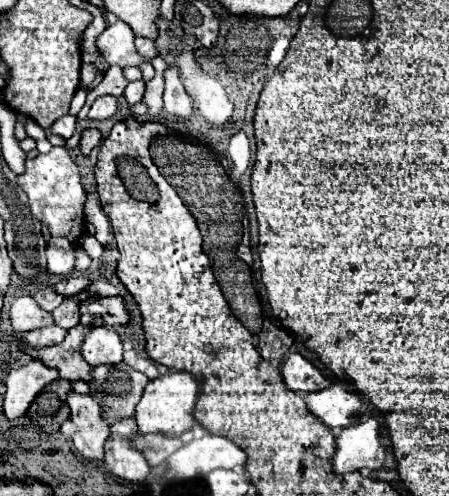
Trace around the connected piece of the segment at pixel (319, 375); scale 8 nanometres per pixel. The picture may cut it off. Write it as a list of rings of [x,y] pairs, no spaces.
[[[289,354],[283,364],[283,378],[293,392],[319,392],[331,386],[331,380],[301,354]]]

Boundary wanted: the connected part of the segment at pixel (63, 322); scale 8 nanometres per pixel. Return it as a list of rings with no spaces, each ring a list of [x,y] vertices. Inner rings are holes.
[[[65,299],[62,304],[60,304],[54,310],[54,321],[57,325],[68,330],[75,326],[75,324],[79,324],[79,306],[81,306],[81,302],[77,302],[77,300]]]

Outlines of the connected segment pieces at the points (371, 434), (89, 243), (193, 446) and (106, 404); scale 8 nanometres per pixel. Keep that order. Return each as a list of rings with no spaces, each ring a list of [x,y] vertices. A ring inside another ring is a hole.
[[[371,418],[363,424],[335,430],[337,450],[333,456],[333,468],[337,474],[355,472],[361,468],[379,470],[387,458],[387,442],[381,434],[379,418]]]
[[[86,236],[82,244],[84,250],[93,260],[98,260],[103,253],[103,246],[94,236]]]
[[[205,434],[199,440],[191,440],[167,460],[169,468],[183,480],[205,476],[217,468],[233,470],[235,466],[245,466],[245,462],[247,456],[241,448],[215,434]]]
[[[125,362],[111,366],[101,364],[93,368],[91,386],[95,392],[91,392],[91,396],[103,406],[103,416],[107,416],[111,422],[117,422],[135,414],[135,406],[141,400],[147,382],[149,378],[145,374],[129,368]]]

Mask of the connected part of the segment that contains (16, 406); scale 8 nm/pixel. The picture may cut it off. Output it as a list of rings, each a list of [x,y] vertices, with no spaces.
[[[31,358],[29,364],[11,370],[7,376],[7,394],[5,394],[5,416],[15,420],[23,416],[33,402],[33,398],[53,380],[59,378],[55,368],[45,366],[39,358]]]

